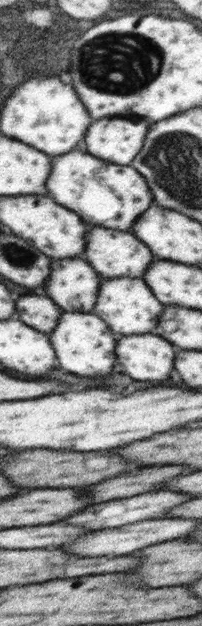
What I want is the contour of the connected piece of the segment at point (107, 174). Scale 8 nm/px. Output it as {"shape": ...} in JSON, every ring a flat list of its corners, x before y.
{"shape":[[83,147,52,157,52,164,48,195,72,209,88,225,132,232,137,219,151,208,154,193,143,173,130,165,108,164,86,153]]}

